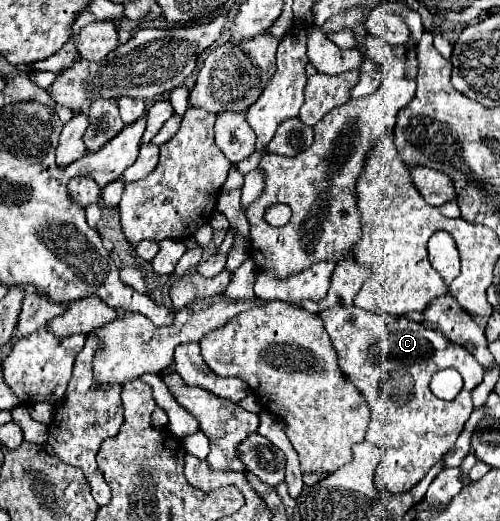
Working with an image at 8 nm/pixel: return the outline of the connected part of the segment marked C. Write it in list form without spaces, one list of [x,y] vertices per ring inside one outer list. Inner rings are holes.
[[[332,261],[316,263],[304,269],[302,273],[286,277],[282,281],[270,277],[268,273],[258,273],[254,283],[254,293],[258,299],[264,301],[262,303],[264,307],[252,307],[250,311],[244,311],[228,319],[224,327],[206,333],[202,337],[202,357],[216,375],[244,379],[250,385],[250,389],[258,395],[262,407],[272,415],[282,417],[282,421],[286,423],[286,435],[300,457],[302,473],[332,473],[348,465],[348,461],[352,459],[352,445],[366,439],[368,443],[374,443],[384,451],[384,459],[376,469],[376,479],[374,479],[376,487],[386,495],[406,493],[456,443],[464,423],[474,411],[470,391],[482,383],[484,367],[462,345],[456,345],[450,339],[446,339],[442,333],[426,329],[424,325],[408,321],[406,317],[372,313],[356,305],[332,307],[316,315],[316,313],[308,313],[306,309],[298,309],[296,305],[290,305],[300,301],[320,301],[322,297],[326,297],[334,265],[336,263]],[[448,367],[456,369],[464,379],[462,391],[452,401],[438,399],[430,391],[432,375]]]

